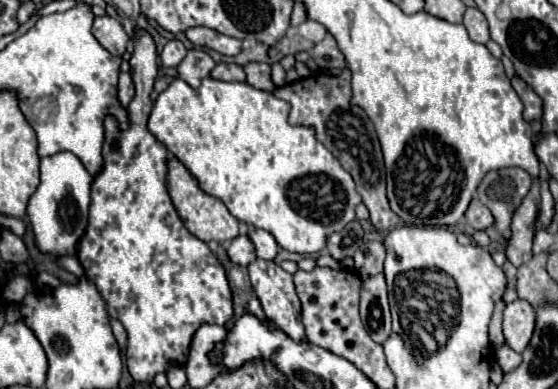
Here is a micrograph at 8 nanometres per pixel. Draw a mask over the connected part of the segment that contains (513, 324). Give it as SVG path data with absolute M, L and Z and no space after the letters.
M520 298L506 304L502 326L504 326L506 344L512 350L522 352L528 346L534 326L536 326L536 312L534 312L532 304L526 300L520 300Z

